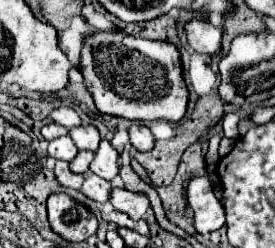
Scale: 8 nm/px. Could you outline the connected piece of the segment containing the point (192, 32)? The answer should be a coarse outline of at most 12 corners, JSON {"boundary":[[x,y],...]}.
{"boundary":[[207,18],[187,22],[193,50],[209,56],[221,52],[221,28]]}

